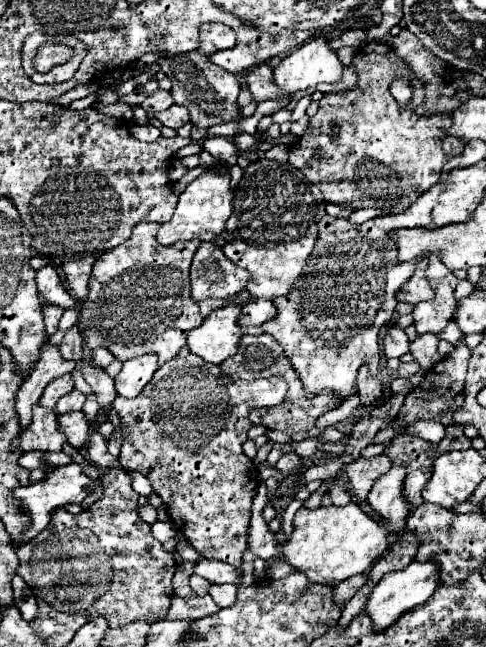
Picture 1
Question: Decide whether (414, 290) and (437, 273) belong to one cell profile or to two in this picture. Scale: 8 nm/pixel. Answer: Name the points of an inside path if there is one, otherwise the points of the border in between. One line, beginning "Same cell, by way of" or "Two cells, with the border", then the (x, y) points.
Two cells, with the border (413, 307), (420, 302), (433, 298), (433, 290), (428, 282), (428, 278), (426, 278), (426, 270), (428, 270), (429, 266), (428, 257)

